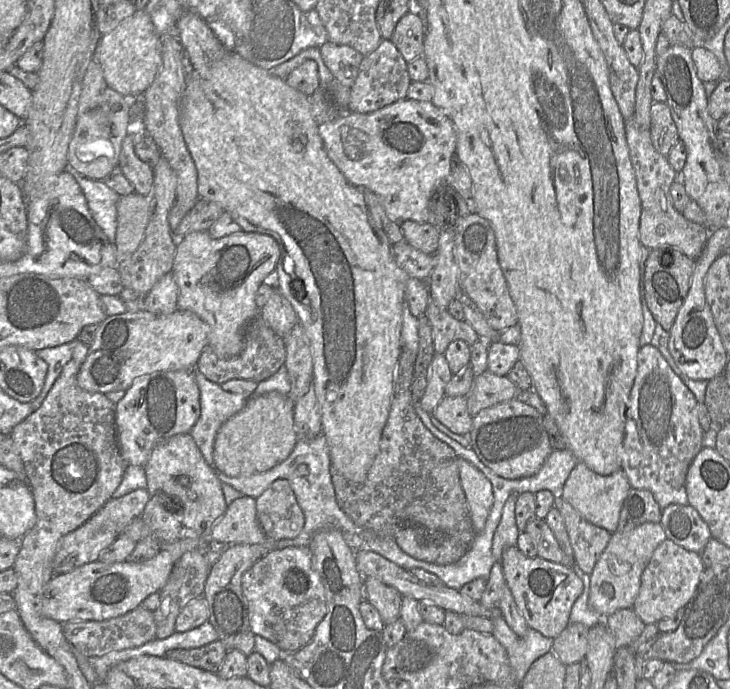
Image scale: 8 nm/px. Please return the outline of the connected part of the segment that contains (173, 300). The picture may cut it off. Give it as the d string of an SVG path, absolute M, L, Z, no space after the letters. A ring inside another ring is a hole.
M172 272L165 274L146 294L145 309L156 315L169 315L177 310L178 285Z

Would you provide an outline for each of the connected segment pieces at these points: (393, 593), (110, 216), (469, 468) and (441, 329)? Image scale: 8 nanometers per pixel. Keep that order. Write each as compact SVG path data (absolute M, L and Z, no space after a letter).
M364 577L363 586L368 601L378 610L384 624L400 618L402 594L375 577Z
M68 164L65 171L74 176L86 198L91 216L108 240L114 243L117 230L116 203L120 196L110 189L104 181L86 178Z
M458 457L459 477L475 533L483 530L493 505L491 482L467 460Z
M429 302L425 315L430 321L435 354L444 354L454 340L473 345L479 336L465 320L456 320L448 311Z

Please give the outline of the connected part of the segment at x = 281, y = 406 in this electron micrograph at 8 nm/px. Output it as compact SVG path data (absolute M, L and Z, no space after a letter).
M276 391L247 398L244 407L217 431L213 446L216 469L227 476L239 477L267 471L284 461L298 439L293 405L289 395Z

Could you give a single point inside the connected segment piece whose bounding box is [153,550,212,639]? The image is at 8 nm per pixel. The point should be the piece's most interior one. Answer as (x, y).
(186, 582)

